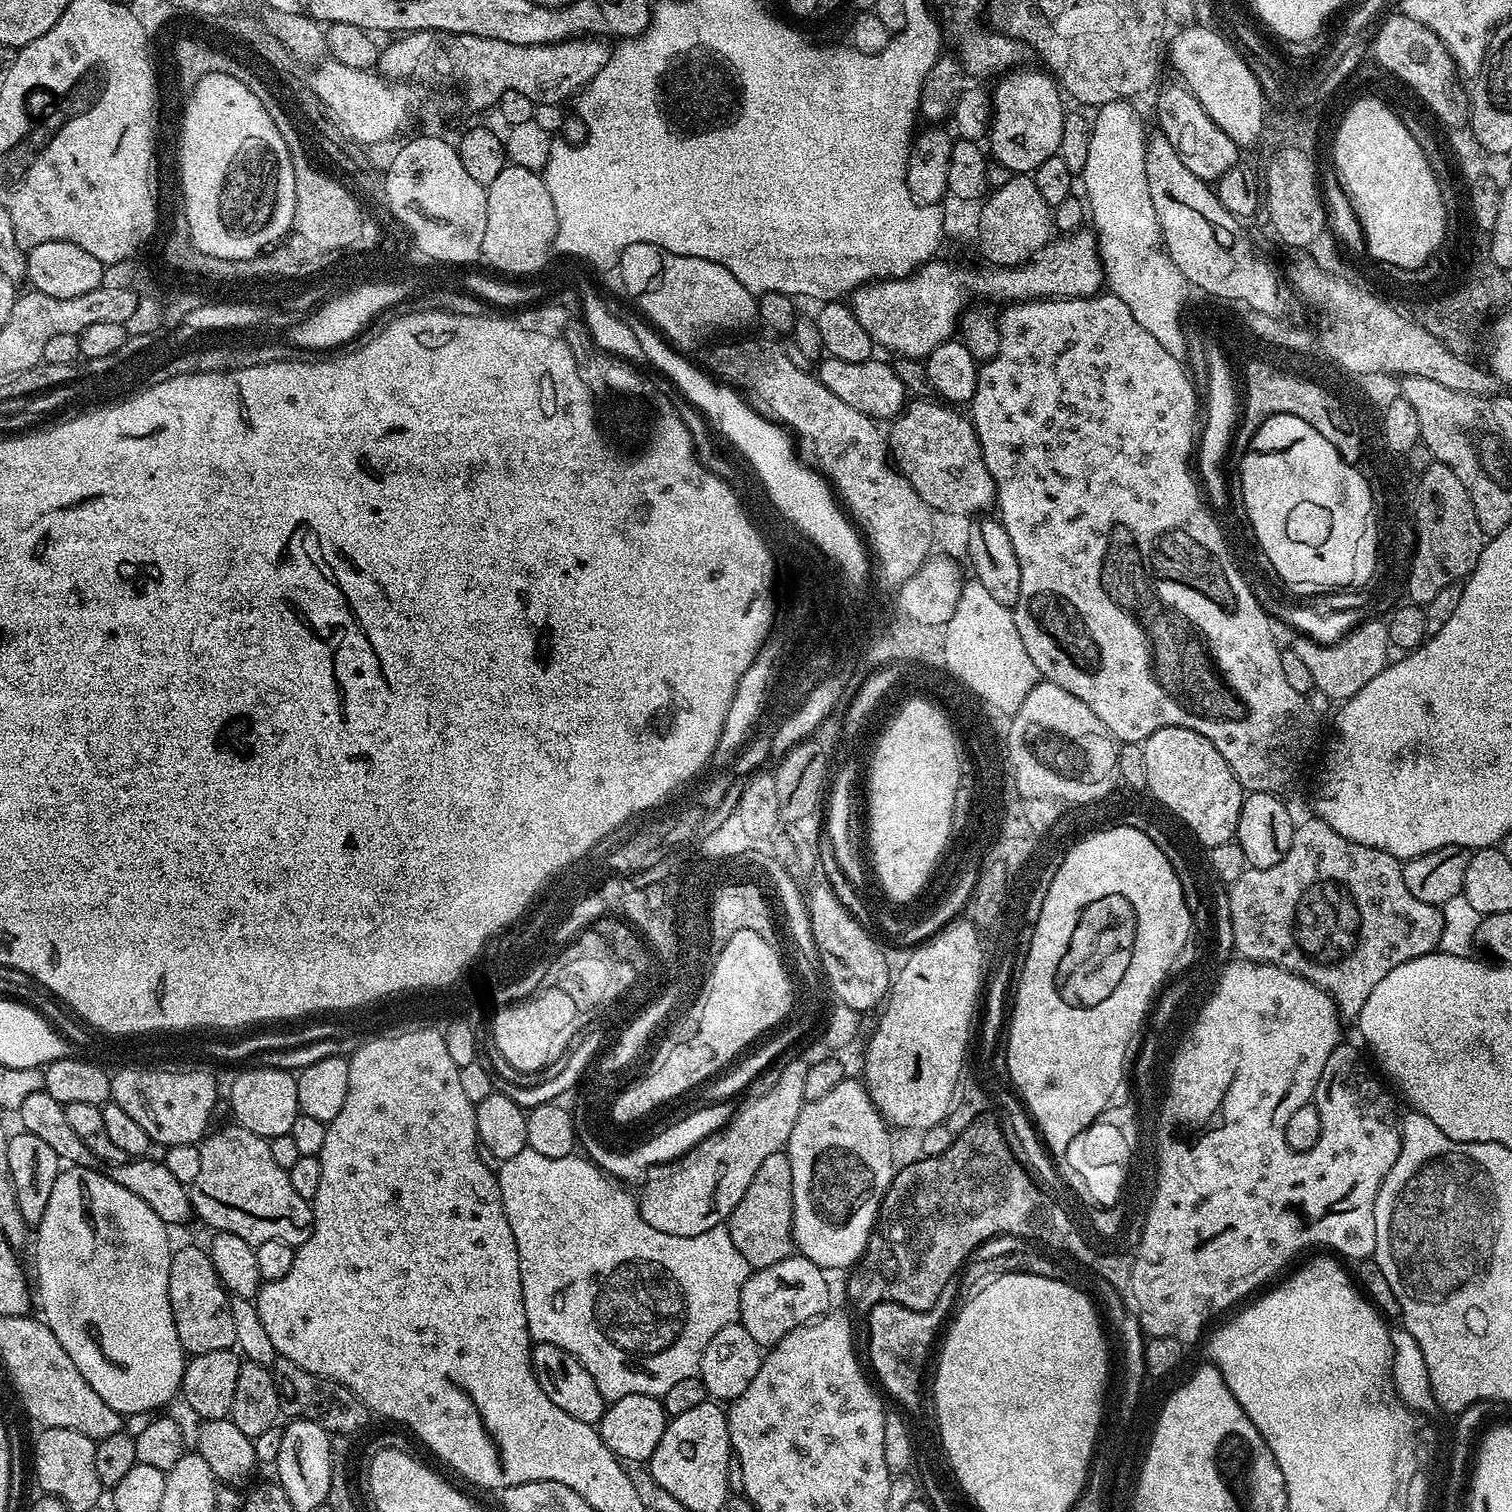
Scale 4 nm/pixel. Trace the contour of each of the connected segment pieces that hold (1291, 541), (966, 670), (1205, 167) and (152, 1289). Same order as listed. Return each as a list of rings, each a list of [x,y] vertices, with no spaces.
[[[1288,413],[1278,414],[1263,420],[1249,444],[1248,452],[1241,458],[1238,475],[1240,475],[1240,492],[1244,495],[1242,507],[1248,516],[1248,523],[1252,525],[1253,534],[1260,544],[1261,550],[1265,552],[1266,557],[1270,560],[1270,566],[1274,566],[1281,581],[1308,580],[1317,589],[1332,590],[1335,589],[1339,580],[1348,580],[1350,570],[1354,568],[1354,562],[1362,552],[1362,545],[1365,543],[1368,530],[1368,519],[1364,516],[1366,511],[1364,484],[1359,484],[1360,477],[1356,475],[1356,472],[1353,472],[1345,463],[1340,464],[1340,460],[1334,459],[1334,453],[1331,450],[1326,450],[1326,445],[1323,442],[1318,442],[1318,437],[1312,433],[1312,426],[1309,423]]]
[[[972,580],[965,585],[952,617],[952,632],[948,632],[948,660],[952,660],[952,668],[956,668],[976,692],[984,692],[992,704],[1018,710],[1026,694],[1038,683],[1038,673],[1034,662],[1016,660],[1016,656],[1026,654],[1026,658],[1030,658],[1030,654],[1024,637],[1018,634],[1013,609],[998,602],[979,581]]]
[[[1183,83],[1168,84],[1160,92],[1156,100],[1156,116],[1160,119],[1159,131],[1173,144],[1174,150],[1182,158],[1182,163],[1191,173],[1207,182],[1219,182],[1222,177],[1228,175],[1233,168],[1237,167],[1242,149],[1202,110],[1202,102],[1194,98],[1189,88]]]
[[[68,1166],[58,1174],[58,1178],[54,1182],[54,1190],[50,1190],[50,1202],[46,1202],[46,1214],[42,1214],[34,1232],[36,1284],[40,1287],[40,1308],[44,1311],[42,1319],[54,1334],[54,1338],[58,1338],[58,1342],[62,1342],[62,1350],[66,1350],[66,1354],[70,1354],[70,1358],[74,1358],[74,1366],[78,1366],[82,1378],[86,1378],[86,1382],[90,1382],[90,1386],[94,1386],[94,1394],[98,1394],[98,1398],[102,1398],[102,1402],[106,1402],[106,1406],[110,1406],[110,1410],[120,1413],[124,1418],[130,1418],[130,1416],[138,1415],[139,1412],[153,1411],[152,1413],[155,1413],[160,1410],[155,1410],[155,1408],[162,1407],[172,1395],[176,1396],[181,1391],[186,1353],[178,1338],[168,1293],[170,1262],[174,1244],[168,1241],[169,1225],[164,1224],[162,1218],[158,1218],[158,1214],[154,1214],[154,1210],[150,1210],[150,1206],[146,1206],[146,1202],[142,1202],[142,1198],[138,1198],[138,1194],[130,1194],[130,1190],[126,1190],[126,1186],[118,1186],[118,1182],[114,1182],[111,1175],[104,1173],[103,1176],[102,1173],[96,1171],[95,1167]]]

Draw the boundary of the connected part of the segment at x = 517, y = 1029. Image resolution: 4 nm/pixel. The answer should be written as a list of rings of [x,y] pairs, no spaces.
[[[550,992],[546,996],[541,996],[540,1000],[532,1001],[532,1004],[521,1005],[520,1008],[508,1009],[508,1012],[501,1013],[498,1021],[490,1022],[490,1030],[501,1058],[510,1067],[517,1068],[520,1072],[540,1072],[543,1068],[550,1067],[560,1055],[563,1057],[569,1051],[573,1043],[570,1034],[574,1029],[570,1024],[571,1019],[573,1019],[572,1001],[568,996],[561,995],[561,992]]]

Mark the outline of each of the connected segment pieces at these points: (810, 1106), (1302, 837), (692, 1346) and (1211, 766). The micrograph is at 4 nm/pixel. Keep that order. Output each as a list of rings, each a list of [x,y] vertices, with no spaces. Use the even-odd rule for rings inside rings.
[[[846,1078],[842,1082],[838,1082],[838,1086],[834,1086],[834,1090],[830,1090],[830,1094],[826,1094],[817,1100],[807,1101],[804,1109],[798,1114],[798,1122],[794,1122],[794,1130],[790,1130],[790,1138],[786,1145],[786,1155],[790,1162],[790,1179],[793,1183],[792,1242],[795,1251],[799,1255],[805,1256],[806,1259],[814,1262],[818,1267],[825,1270],[848,1267],[848,1269],[851,1269],[863,1257],[864,1253],[868,1251],[868,1239],[872,1237],[876,1222],[880,1218],[880,1207],[894,1175],[894,1167],[892,1168],[892,1140],[888,1137],[888,1132],[890,1133],[889,1125],[884,1117],[880,1115],[880,1111],[873,1106],[867,1088],[864,1087],[859,1079],[852,1080],[852,1078]]]
[[[1311,819],[1304,820],[1301,824],[1299,821],[1295,825],[1290,850],[1286,850],[1286,858],[1282,858],[1282,862],[1278,862],[1278,866],[1270,866],[1270,870],[1248,868],[1242,874],[1242,878],[1238,878],[1238,882],[1234,882],[1227,889],[1234,948],[1243,959],[1259,960],[1262,964],[1280,964],[1282,960],[1280,955],[1284,955],[1288,959],[1286,961],[1287,967],[1292,970],[1301,967],[1299,964],[1303,962],[1304,956],[1317,960],[1321,964],[1321,968],[1320,973],[1314,976],[1315,983],[1319,984],[1324,991],[1332,993],[1345,1017],[1356,1018],[1359,1017],[1366,998],[1370,998],[1370,990],[1374,990],[1374,986],[1378,986],[1378,982],[1382,982],[1382,978],[1386,978],[1386,974],[1390,974],[1390,970],[1394,970],[1394,966],[1402,966],[1414,958],[1425,956],[1439,949],[1442,930],[1444,929],[1444,914],[1437,905],[1418,902],[1418,898],[1414,898],[1414,894],[1410,894],[1410,889],[1406,886],[1401,861],[1395,860],[1390,854],[1386,854],[1386,850],[1378,850],[1374,846],[1362,846],[1358,842],[1350,842],[1346,838],[1342,838],[1342,834],[1338,834],[1338,830],[1331,828],[1325,820]]]
[[[526,1147],[514,1154],[514,1158],[499,1165],[498,1179],[506,1218],[510,1222],[510,1230],[514,1230],[514,1242],[518,1246],[528,1334],[536,1344],[558,1346],[574,1358],[578,1358],[578,1362],[582,1362],[582,1366],[590,1370],[590,1378],[594,1378],[594,1382],[598,1384],[598,1390],[603,1394],[605,1401],[626,1398],[626,1394],[646,1394],[663,1398],[666,1390],[671,1390],[677,1382],[682,1382],[682,1378],[690,1378],[699,1373],[703,1352],[710,1345],[714,1334],[722,1327],[739,1321],[740,1291],[750,1274],[750,1267],[731,1242],[727,1227],[711,1228],[693,1236],[662,1234],[662,1230],[654,1230],[654,1226],[650,1226],[650,1222],[642,1218],[640,1205],[633,1193],[631,1196],[630,1193],[623,1192],[619,1183],[613,1182],[591,1159],[580,1154],[566,1158],[546,1158],[546,1154],[538,1154],[538,1150]]]
[[[1169,726],[1166,728],[1159,728],[1154,734],[1150,734],[1150,738],[1143,741],[1144,753],[1146,754],[1146,778],[1148,779],[1147,791],[1149,793],[1153,792],[1157,796],[1159,803],[1161,805],[1172,804],[1172,808],[1175,812],[1180,812],[1180,816],[1184,820],[1188,820],[1188,824],[1191,828],[1196,828],[1197,834],[1199,836],[1204,836],[1204,840],[1209,848],[1218,846],[1222,842],[1227,840],[1232,840],[1236,834],[1236,827],[1238,826],[1238,814],[1242,810],[1242,802],[1245,798],[1245,791],[1241,788],[1238,778],[1230,770],[1230,766],[1226,762],[1226,758],[1222,758],[1222,754],[1218,754],[1218,750],[1215,746],[1208,741],[1202,734],[1198,734],[1194,730],[1186,730],[1185,728],[1177,728],[1175,726]]]

